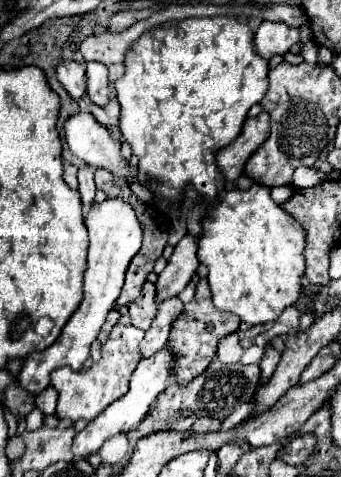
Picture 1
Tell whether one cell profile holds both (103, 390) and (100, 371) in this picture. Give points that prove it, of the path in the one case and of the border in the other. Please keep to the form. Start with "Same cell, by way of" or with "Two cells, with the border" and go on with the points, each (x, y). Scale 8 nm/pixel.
Same cell, by way of (99, 382)

